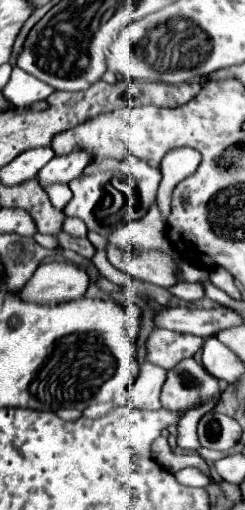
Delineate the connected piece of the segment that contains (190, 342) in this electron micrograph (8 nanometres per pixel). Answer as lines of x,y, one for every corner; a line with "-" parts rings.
152,330
150,338
146,340
146,360
170,370
184,358
192,358
196,350
202,346
200,336
172,332
172,330

